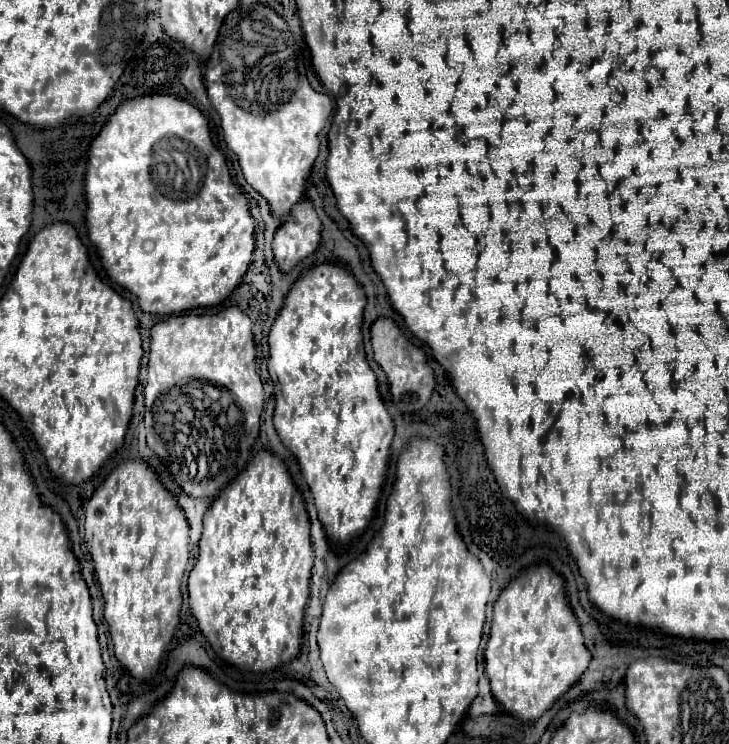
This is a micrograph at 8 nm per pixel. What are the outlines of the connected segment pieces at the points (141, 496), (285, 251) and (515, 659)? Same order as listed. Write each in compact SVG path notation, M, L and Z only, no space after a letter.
M139 461L117 465L85 507L85 545L105 599L115 657L137 679L151 679L181 611L181 579L189 561L189 527L175 497Z
M303 197L285 217L273 239L275 261L281 271L289 271L301 259L311 255L319 245L321 221L311 199Z
M549 563L525 567L501 591L493 605L493 625L485 651L485 671L491 683L493 697L505 707L505 711L513 713L521 721L537 721L543 715L543 711L553 705L557 697L561 697L573 683L579 681L581 673L587 669L591 661L591 653L585 647L579 621L575 619L575 613L567 603L565 581L555 569L551 569Z

